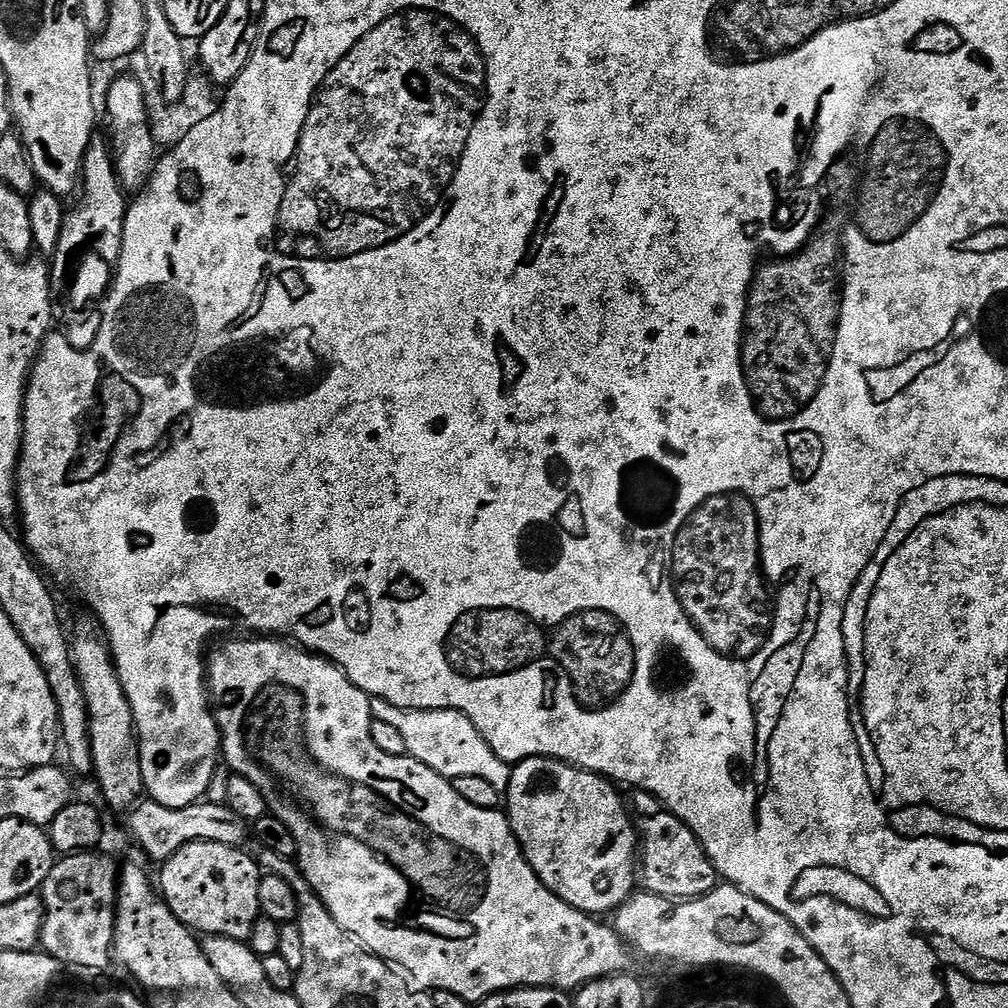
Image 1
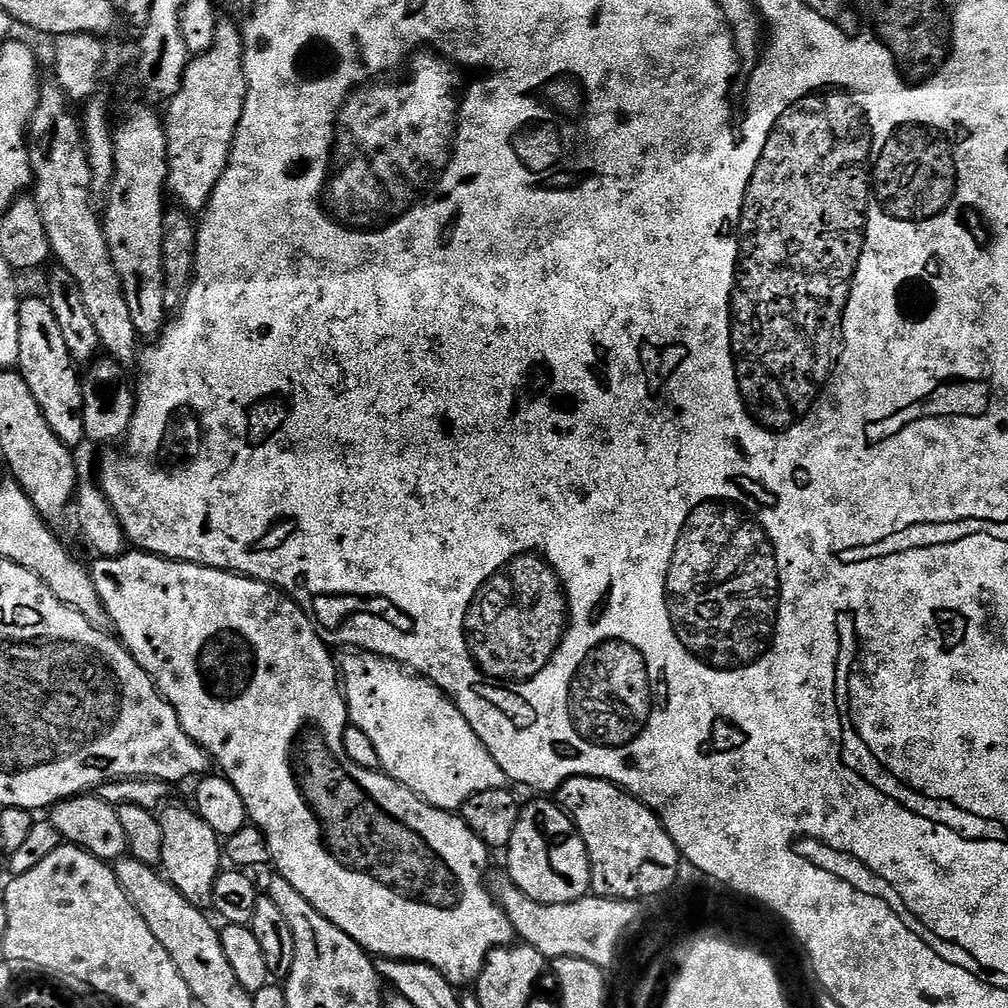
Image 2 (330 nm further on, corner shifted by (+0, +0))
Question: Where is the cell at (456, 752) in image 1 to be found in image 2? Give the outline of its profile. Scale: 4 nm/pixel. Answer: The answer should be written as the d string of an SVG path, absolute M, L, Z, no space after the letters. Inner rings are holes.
M352 650L338 664L342 677L344 699L348 701L348 719L351 727L362 730L374 742L376 760L385 776L394 778L430 806L447 812L459 813L467 800L482 790L508 788L510 781L502 766L494 762L490 750L474 734L470 722L456 709L455 703L444 695L437 684L431 684L419 674L413 674L396 660L373 652Z

